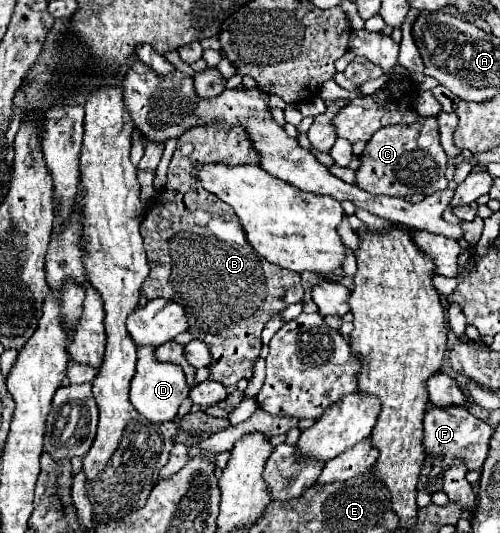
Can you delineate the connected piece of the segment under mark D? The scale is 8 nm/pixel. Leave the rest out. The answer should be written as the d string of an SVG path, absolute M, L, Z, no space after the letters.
M154 346L138 348L138 364L130 386L130 402L146 420L154 424L172 422L178 416L178 408L188 398L188 394L190 386L186 386L186 376L180 366L158 362L154 358Z

